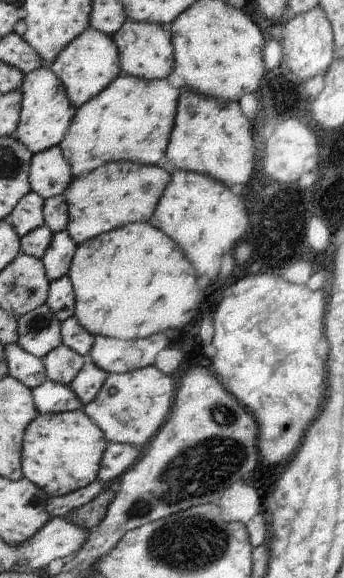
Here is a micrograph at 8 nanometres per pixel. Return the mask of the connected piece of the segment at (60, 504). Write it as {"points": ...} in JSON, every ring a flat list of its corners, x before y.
{"points":[[98,479,91,485,75,490,73,493,64,496,50,496,47,505,48,512,53,518,67,516,70,511,75,511,93,501,105,487,105,483]]}

